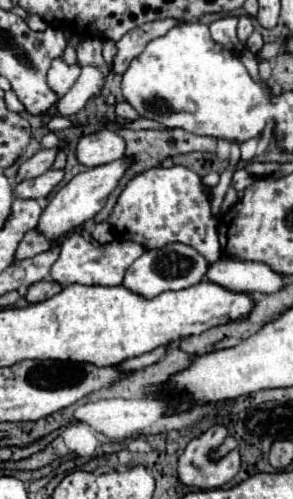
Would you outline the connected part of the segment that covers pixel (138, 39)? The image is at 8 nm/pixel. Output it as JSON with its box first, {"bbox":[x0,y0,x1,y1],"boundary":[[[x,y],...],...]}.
{"bbox":[113,19,179,73],"boundary":[[[161,19],[161,21],[151,21],[145,23],[141,27],[135,27],[133,31],[125,33],[121,37],[121,41],[117,41],[117,55],[113,57],[113,71],[115,73],[125,73],[125,69],[129,67],[129,63],[145,49],[145,45],[161,35],[165,35],[171,27],[179,25],[173,19]]]}

